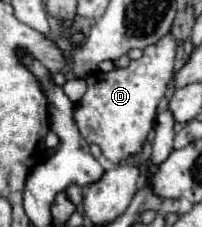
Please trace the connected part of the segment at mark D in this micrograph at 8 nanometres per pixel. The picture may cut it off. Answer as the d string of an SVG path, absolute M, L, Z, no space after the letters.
M166 34L156 44L146 46L144 56L140 60L132 60L128 68L116 68L106 74L94 72L86 76L88 90L74 108L74 120L86 142L98 144L108 160L120 162L122 158L140 152L144 146L146 136L154 126L156 106L166 94L174 76L172 72L176 62L176 48L176 36Z

